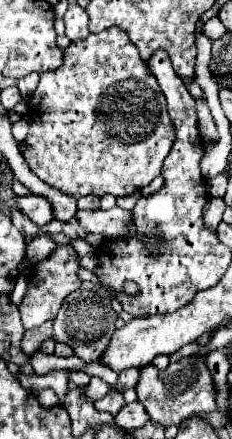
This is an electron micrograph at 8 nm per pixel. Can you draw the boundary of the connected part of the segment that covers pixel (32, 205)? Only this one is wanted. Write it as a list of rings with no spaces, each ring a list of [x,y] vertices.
[[[26,195],[26,197],[16,197],[16,207],[28,215],[28,219],[32,223],[36,223],[38,227],[44,227],[46,223],[52,221],[52,209],[50,203],[44,197],[38,195]]]

